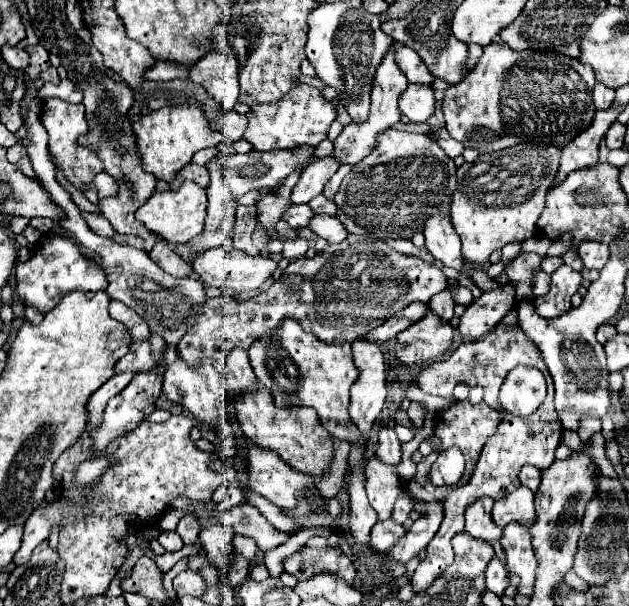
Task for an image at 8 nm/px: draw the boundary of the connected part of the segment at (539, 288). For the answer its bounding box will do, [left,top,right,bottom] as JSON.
[533,269,549,297]

